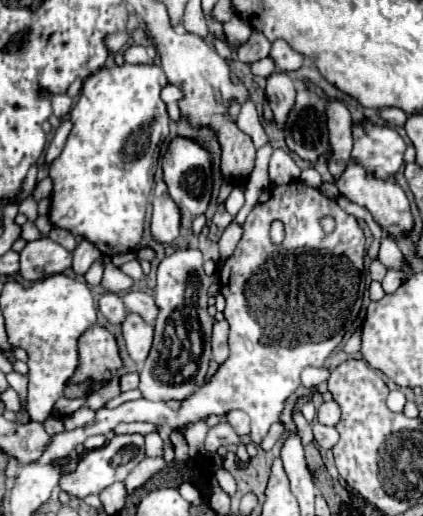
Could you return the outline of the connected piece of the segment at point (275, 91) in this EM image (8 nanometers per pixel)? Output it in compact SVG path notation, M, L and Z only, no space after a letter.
M273 73L271 77L267 77L265 93L279 129L287 125L287 113L291 111L291 105L295 105L295 91L297 89L287 73Z

